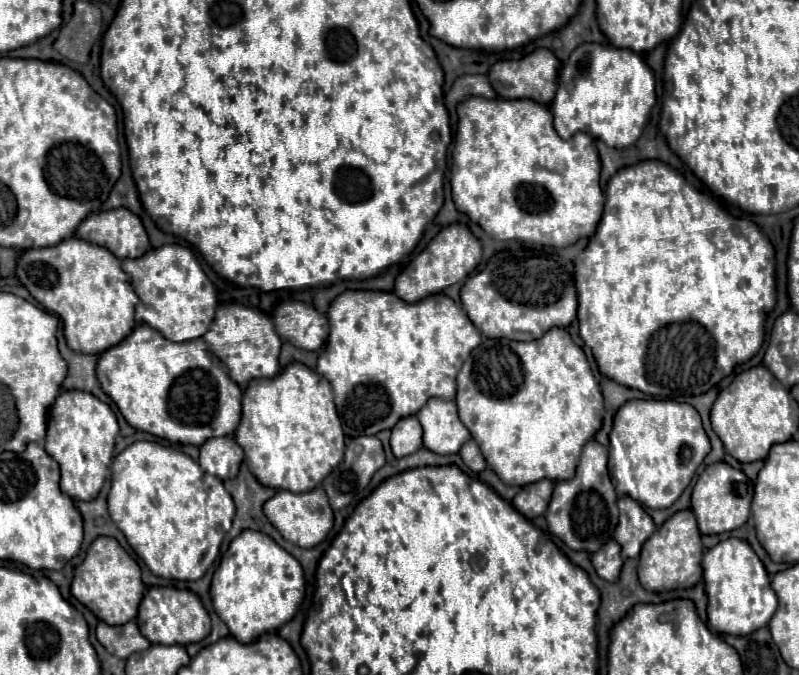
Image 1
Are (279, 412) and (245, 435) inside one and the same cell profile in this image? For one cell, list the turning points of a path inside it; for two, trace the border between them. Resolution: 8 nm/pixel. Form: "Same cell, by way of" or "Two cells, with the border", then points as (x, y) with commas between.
Same cell, by way of (248, 414)

